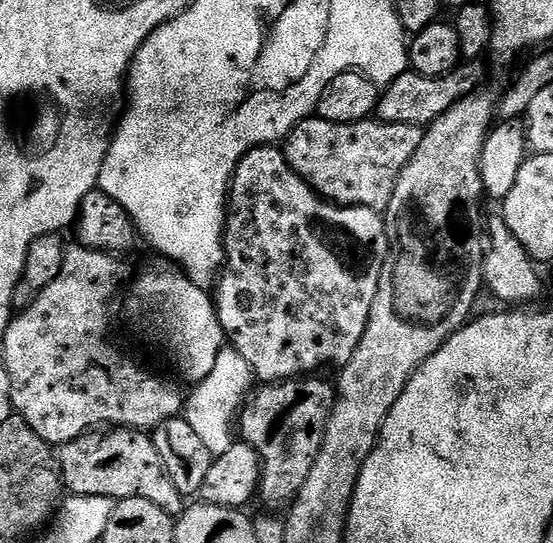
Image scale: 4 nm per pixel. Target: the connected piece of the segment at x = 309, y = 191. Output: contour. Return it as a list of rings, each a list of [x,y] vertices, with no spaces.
[[[269,145],[250,149],[242,157],[240,164],[232,175],[228,188],[228,205],[224,220],[224,266],[214,287],[216,316],[222,325],[227,342],[246,357],[246,365],[250,365],[253,376],[265,384],[282,383],[286,379],[298,379],[309,373],[316,373],[319,367],[332,366],[339,369],[346,366],[350,357],[354,357],[354,349],[358,349],[358,341],[362,341],[362,333],[366,333],[366,325],[370,321],[370,309],[374,305],[374,297],[378,293],[378,281],[382,277],[382,269],[388,261],[390,248],[388,234],[384,224],[384,216],[369,207],[342,207],[338,203],[330,203],[323,199],[315,189],[307,183],[286,161],[283,150],[279,146]]]

